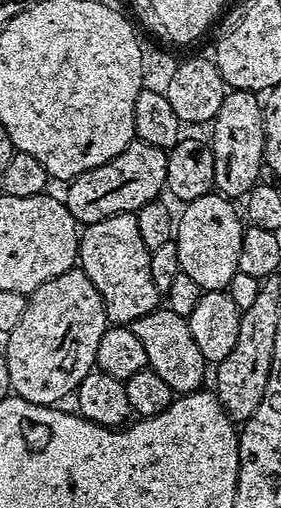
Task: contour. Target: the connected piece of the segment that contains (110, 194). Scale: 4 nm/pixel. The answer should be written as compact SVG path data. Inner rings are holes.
M137 140L130 142L120 156L112 156L108 164L100 164L100 168L92 168L80 176L76 176L65 187L64 201L68 212L79 224L89 224L108 220L108 216L132 214L144 204L159 201L166 190L168 176L167 151L156 148L147 142Z

